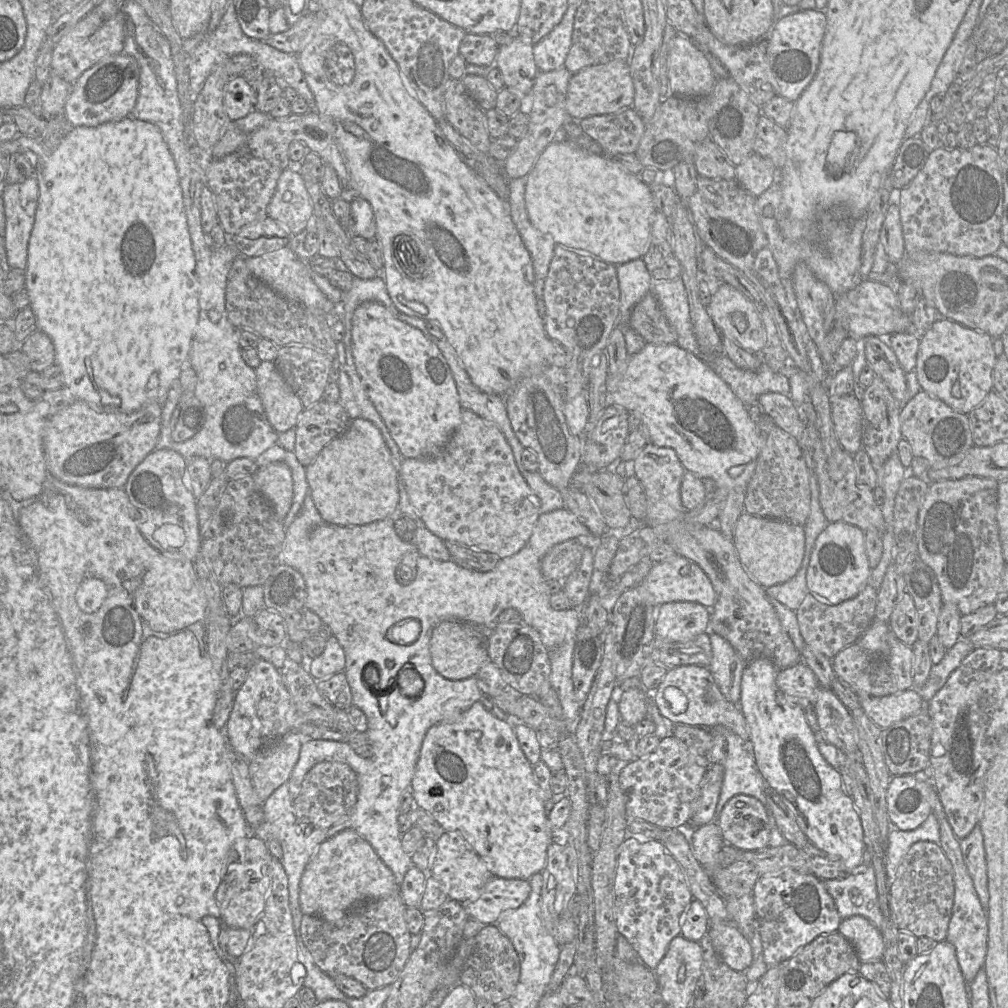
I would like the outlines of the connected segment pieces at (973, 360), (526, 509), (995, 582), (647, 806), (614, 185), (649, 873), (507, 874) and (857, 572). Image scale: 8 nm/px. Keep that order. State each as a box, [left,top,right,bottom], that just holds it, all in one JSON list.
[[917,317,996,414],[401,410,540,559],[917,477,1006,616],[619,738,709,828],[525,139,656,266],[614,836,692,970],[411,702,553,880],[806,522,872,605]]

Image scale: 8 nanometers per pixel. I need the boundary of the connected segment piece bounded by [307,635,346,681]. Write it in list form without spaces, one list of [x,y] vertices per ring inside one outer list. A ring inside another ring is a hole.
[[[334,635],[328,638],[320,656],[307,661],[307,669],[316,681],[343,672],[345,665],[344,650]]]

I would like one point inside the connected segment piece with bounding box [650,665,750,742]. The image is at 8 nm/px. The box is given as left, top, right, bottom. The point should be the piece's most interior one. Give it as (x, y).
(688, 694)

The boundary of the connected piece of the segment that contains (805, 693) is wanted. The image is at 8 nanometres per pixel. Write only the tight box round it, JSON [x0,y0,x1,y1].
[776,661,822,709]

